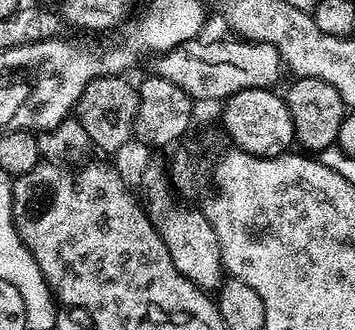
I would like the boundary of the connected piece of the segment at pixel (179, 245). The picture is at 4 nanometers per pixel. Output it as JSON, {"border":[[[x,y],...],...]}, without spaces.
{"border":[[[155,164],[148,165],[141,192],[144,194],[142,197],[145,199],[149,220],[169,248],[169,256],[173,256],[173,264],[177,272],[181,272],[181,276],[185,276],[194,286],[199,286],[202,290],[218,291],[225,282],[223,256],[217,240],[217,232],[213,232],[213,224],[209,224],[206,213],[202,209],[187,210],[175,205],[171,196],[172,183],[166,173],[163,175],[162,168]]]}

